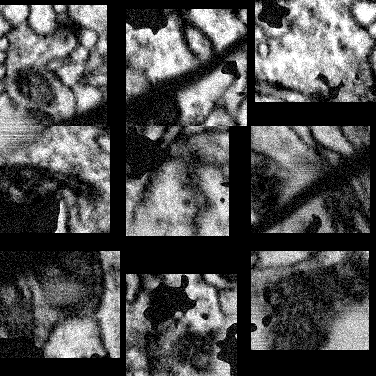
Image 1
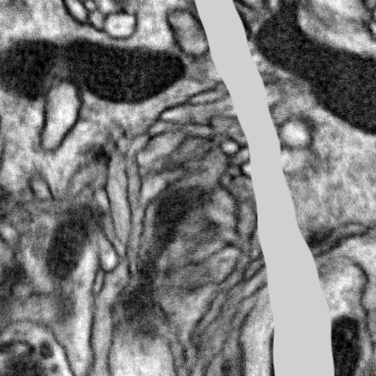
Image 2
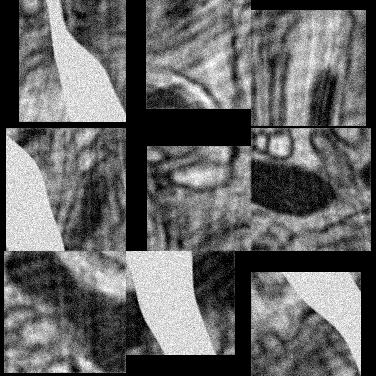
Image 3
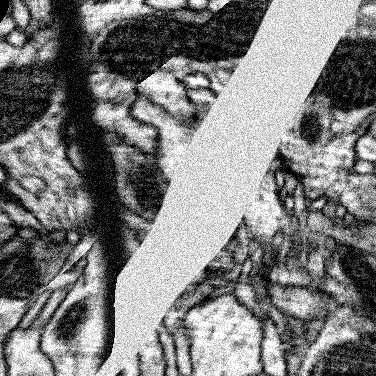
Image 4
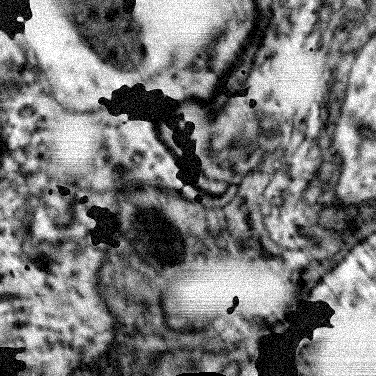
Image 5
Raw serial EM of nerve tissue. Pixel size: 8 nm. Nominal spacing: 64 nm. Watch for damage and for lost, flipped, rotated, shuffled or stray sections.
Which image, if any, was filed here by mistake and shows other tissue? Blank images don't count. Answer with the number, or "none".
5

